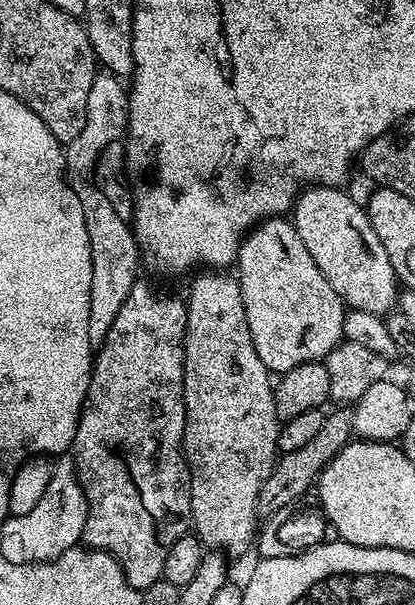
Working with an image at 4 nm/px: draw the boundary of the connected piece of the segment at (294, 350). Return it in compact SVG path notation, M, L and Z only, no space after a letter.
M276 217L265 219L262 223L252 227L247 232L247 238L243 240L243 244L239 246L238 267L237 278L241 285L241 297L245 305L245 317L249 321L249 333L253 337L253 345L257 349L257 357L261 357L261 361L266 365L268 372L282 373L293 369L299 363L313 363L326 360L327 354L344 338L347 311L345 310L343 299L335 292L333 285L329 285L329 281L325 281L321 269L317 269L317 261L313 261L309 249L305 249L305 241L301 241L301 233L297 233L294 222L288 221L283 217Z

